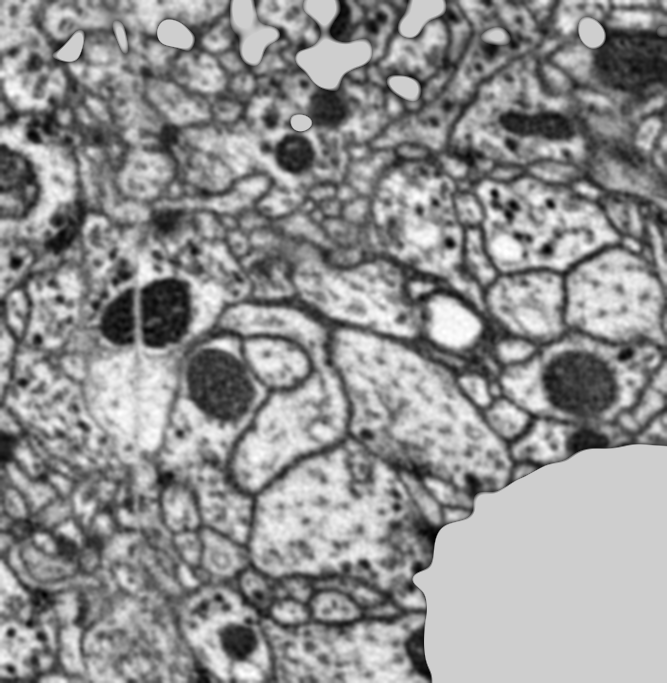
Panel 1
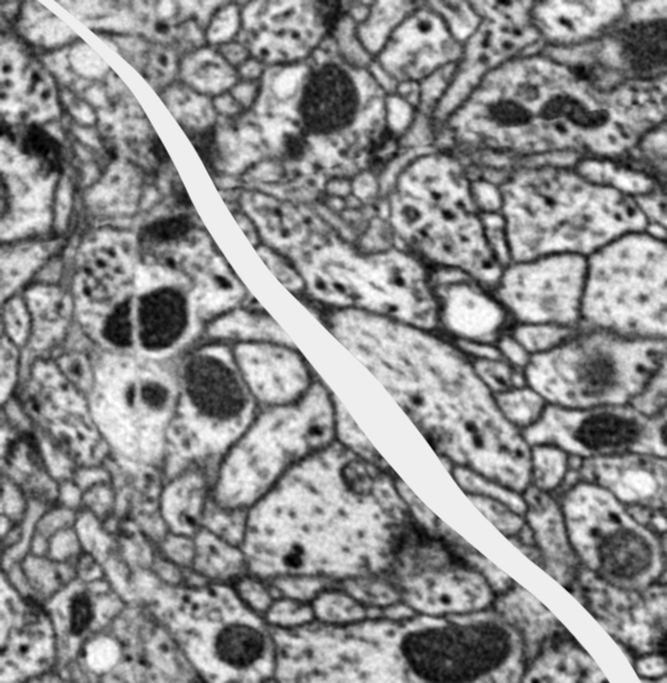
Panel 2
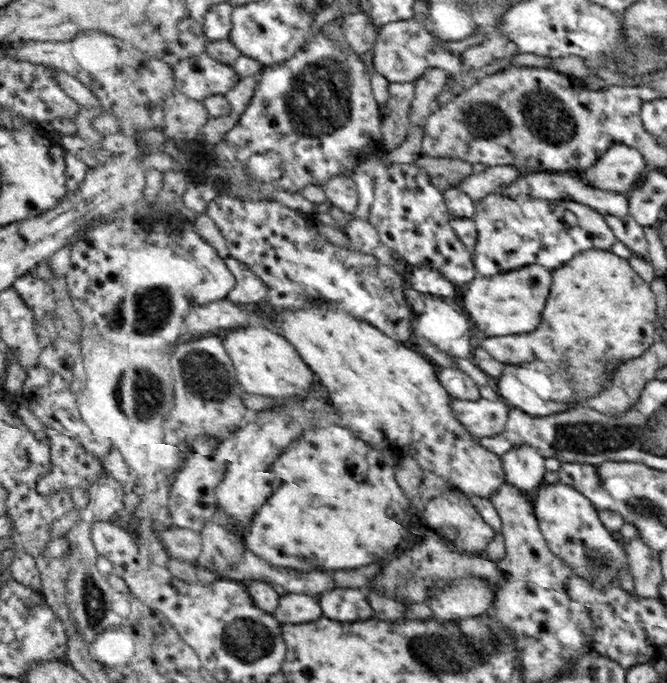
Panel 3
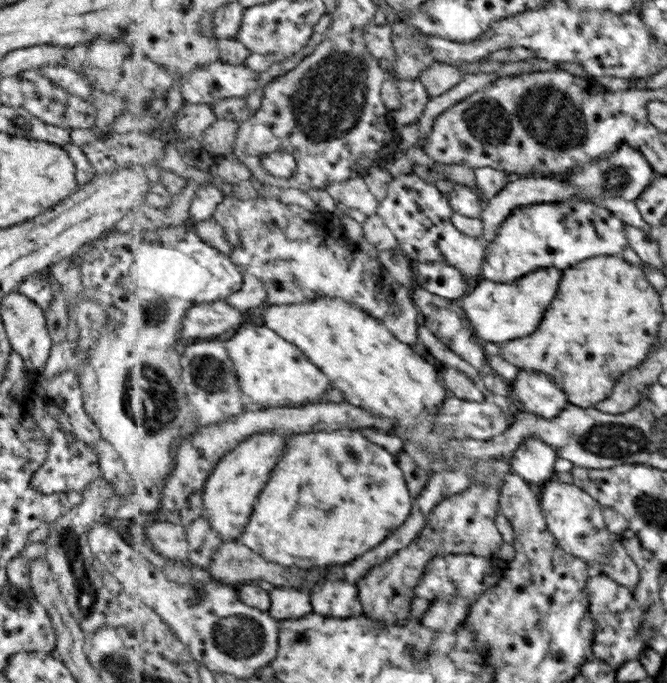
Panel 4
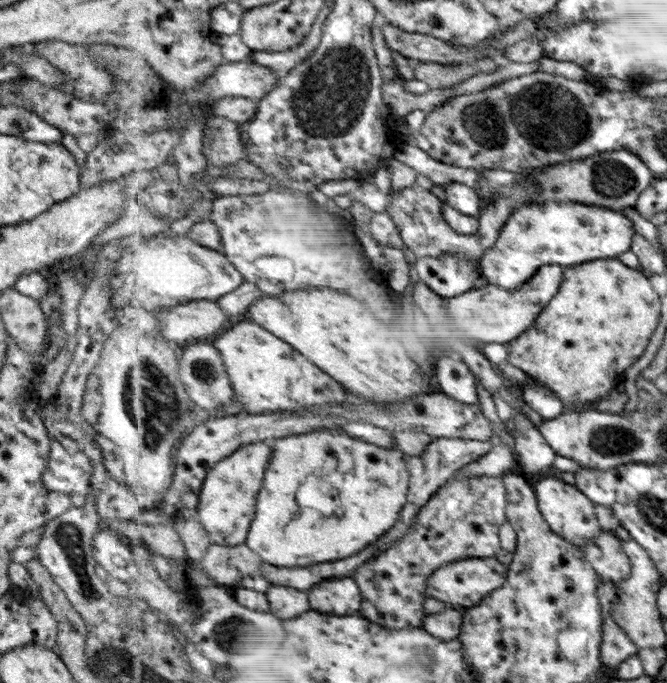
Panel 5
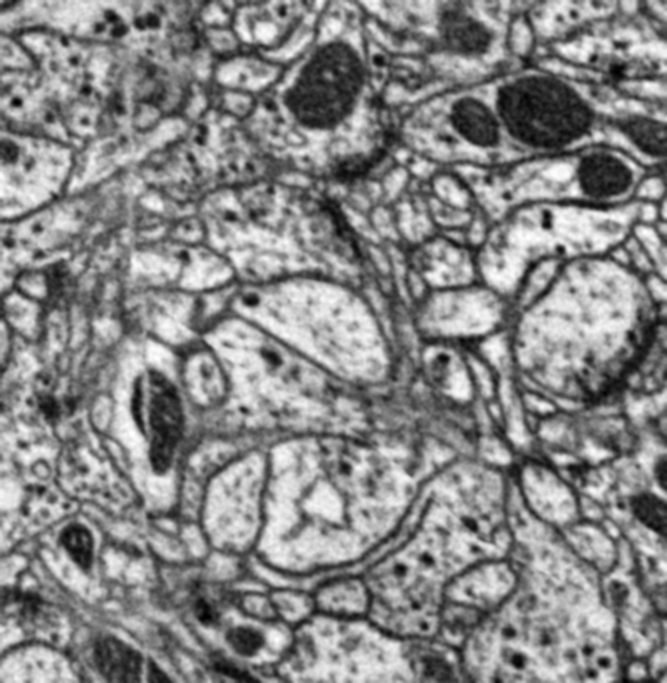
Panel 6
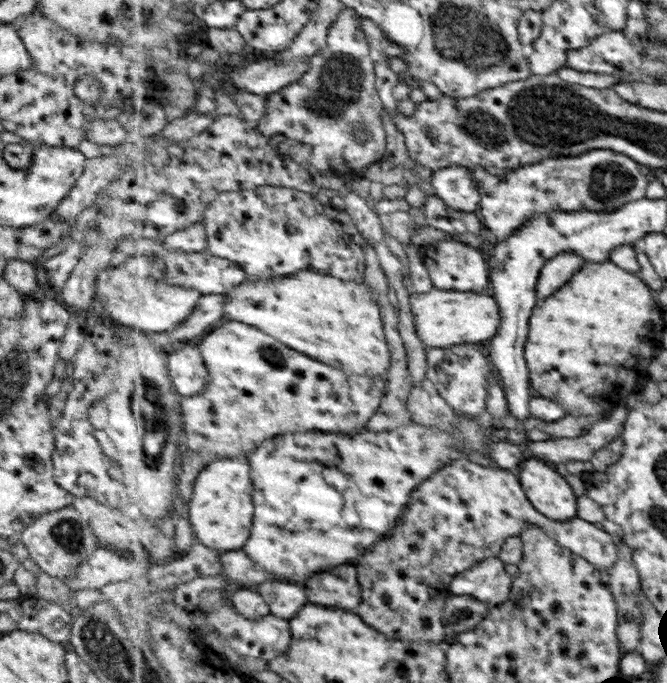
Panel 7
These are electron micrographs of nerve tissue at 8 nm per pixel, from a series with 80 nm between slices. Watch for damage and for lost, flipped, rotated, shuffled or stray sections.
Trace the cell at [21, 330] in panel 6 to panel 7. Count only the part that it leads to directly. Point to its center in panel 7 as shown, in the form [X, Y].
[5, 302]

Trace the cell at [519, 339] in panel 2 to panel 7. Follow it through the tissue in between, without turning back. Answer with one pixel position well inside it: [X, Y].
[590, 346]

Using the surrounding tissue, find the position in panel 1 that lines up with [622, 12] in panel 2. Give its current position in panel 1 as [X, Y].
[614, 23]

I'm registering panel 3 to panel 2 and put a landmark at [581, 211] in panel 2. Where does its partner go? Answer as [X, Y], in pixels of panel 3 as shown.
[547, 225]

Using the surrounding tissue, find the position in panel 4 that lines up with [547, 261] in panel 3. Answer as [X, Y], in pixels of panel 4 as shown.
[556, 263]

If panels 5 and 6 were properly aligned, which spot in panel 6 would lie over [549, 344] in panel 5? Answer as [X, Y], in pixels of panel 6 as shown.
[542, 339]

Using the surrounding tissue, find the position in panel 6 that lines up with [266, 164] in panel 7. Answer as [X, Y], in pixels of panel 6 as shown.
[259, 159]

